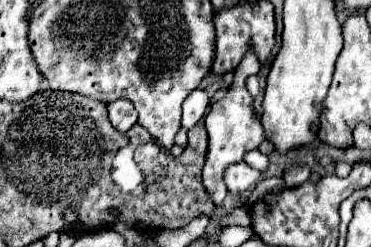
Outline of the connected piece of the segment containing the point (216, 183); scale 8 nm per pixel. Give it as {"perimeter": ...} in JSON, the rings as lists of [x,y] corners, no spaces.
{"perimeter":[[[248,51],[246,57],[242,59],[242,63],[238,65],[238,69],[234,71],[234,83],[228,89],[226,97],[212,103],[212,109],[206,115],[208,155],[206,155],[206,165],[204,165],[204,171],[202,171],[202,181],[204,181],[204,187],[206,187],[210,199],[216,207],[222,207],[222,203],[226,199],[226,193],[228,193],[224,183],[226,169],[234,163],[242,163],[246,153],[258,149],[260,143],[264,141],[260,117],[256,115],[256,111],[252,107],[252,95],[248,93],[248,89],[244,85],[244,79],[252,73],[258,73],[258,71],[260,71],[260,61],[254,57],[252,51]]]}

